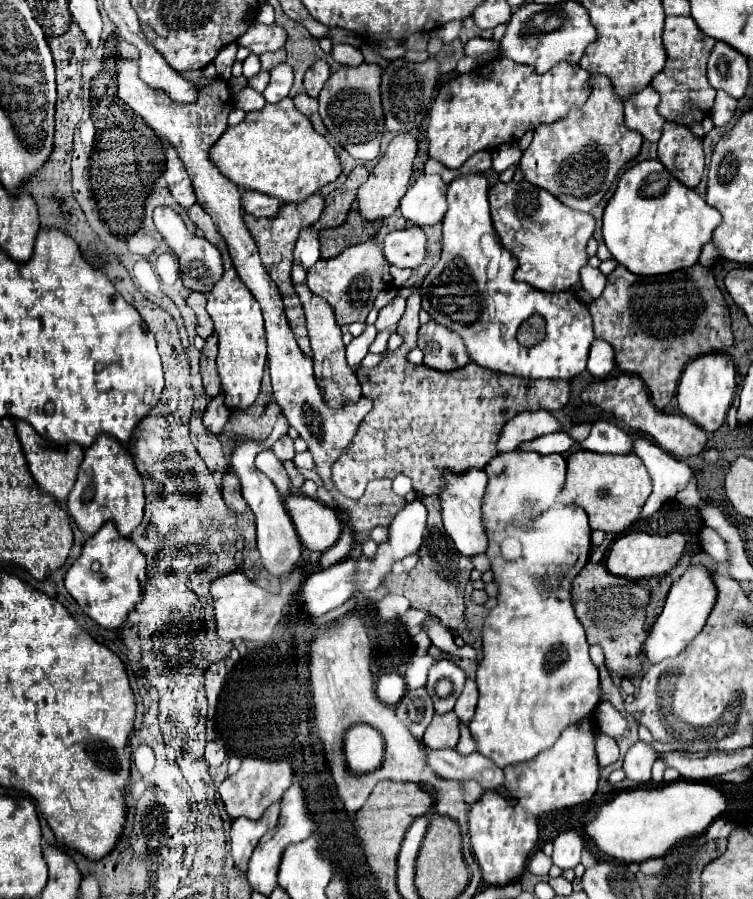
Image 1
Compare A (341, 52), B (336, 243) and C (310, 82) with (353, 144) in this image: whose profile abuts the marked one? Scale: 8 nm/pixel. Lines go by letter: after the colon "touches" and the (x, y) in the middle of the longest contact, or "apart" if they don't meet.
A: touches (350, 66)
B: apart
C: touches (325, 83)

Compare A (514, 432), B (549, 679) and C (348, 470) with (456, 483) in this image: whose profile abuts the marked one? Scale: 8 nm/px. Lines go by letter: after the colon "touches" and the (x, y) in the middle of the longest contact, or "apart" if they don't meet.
A: apart
B: touches (482, 511)
C: touches (455, 474)

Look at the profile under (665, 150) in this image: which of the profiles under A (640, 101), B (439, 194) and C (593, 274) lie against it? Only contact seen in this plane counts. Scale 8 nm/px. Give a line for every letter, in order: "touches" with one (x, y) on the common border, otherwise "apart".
A: touches (660, 131)
B: apart
C: apart

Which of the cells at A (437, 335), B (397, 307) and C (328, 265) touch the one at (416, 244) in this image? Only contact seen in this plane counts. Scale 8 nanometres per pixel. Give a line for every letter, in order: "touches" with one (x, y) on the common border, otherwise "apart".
A: apart
B: apart
C: touches (385, 256)

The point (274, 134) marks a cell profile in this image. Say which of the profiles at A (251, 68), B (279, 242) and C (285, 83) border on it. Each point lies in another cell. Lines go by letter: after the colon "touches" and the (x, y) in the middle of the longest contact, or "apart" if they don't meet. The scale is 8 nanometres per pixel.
A: apart
B: touches (302, 199)
C: touches (278, 101)

